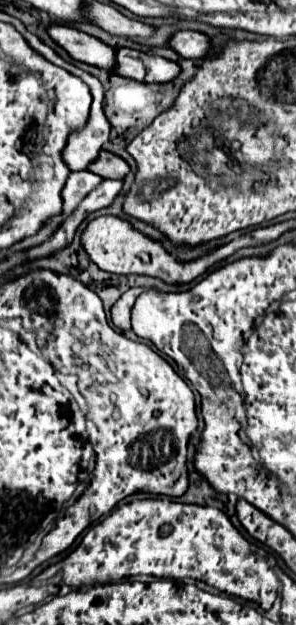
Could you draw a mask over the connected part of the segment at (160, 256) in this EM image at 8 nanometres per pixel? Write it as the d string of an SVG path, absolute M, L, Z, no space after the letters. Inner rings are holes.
M99 216L99 218L91 220L81 234L81 246L89 254L91 262L97 264L103 272L111 272L111 274L119 274L119 276L127 276L127 274L153 276L153 278L161 278L167 284L177 284L177 286L193 282L197 276L207 272L213 264L235 254L235 250L231 250L231 246L225 244L195 262L181 264L173 256L169 256L159 242L153 242L151 238L133 230L127 220L121 220L117 216Z

